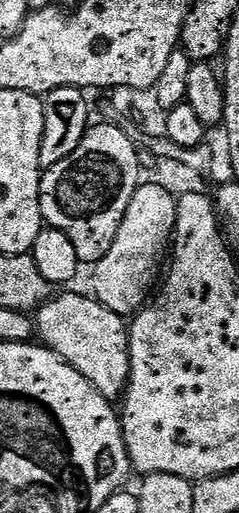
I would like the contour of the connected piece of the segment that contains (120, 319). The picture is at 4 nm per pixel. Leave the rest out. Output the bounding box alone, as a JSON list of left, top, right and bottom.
[34,293,130,401]

